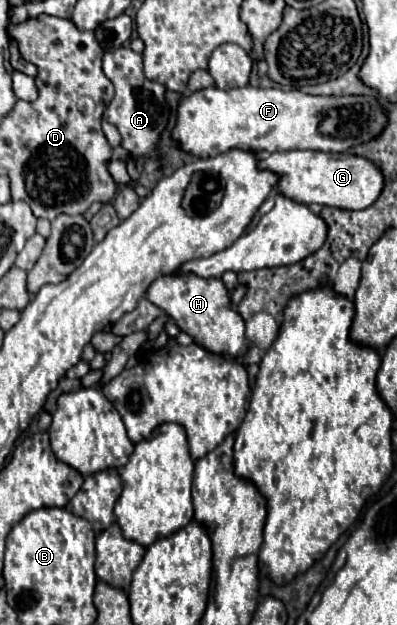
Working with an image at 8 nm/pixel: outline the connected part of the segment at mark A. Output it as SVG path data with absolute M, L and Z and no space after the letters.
M118 47L118 51L104 53L104 73L114 83L116 95L104 111L104 119L118 127L122 135L122 147L130 151L132 157L154 155L154 147L160 139L160 131L168 123L168 103L164 99L164 87L160 83L148 81L142 73L142 55L128 47Z

